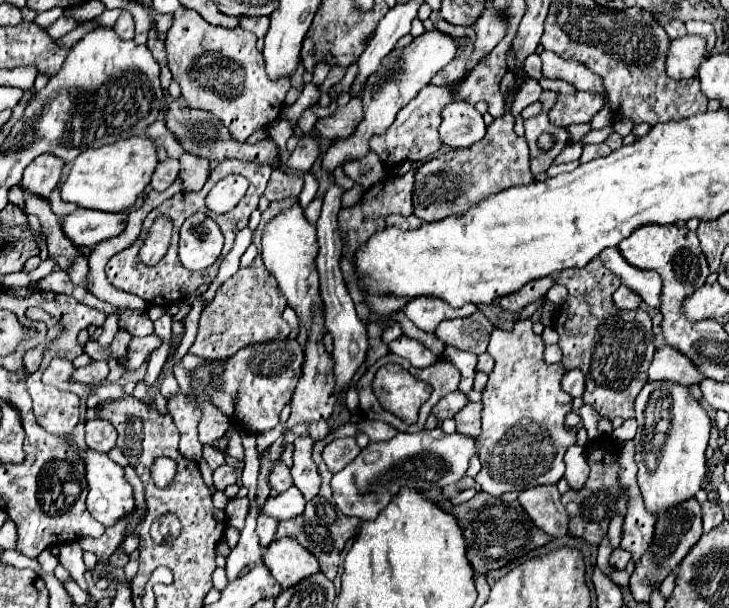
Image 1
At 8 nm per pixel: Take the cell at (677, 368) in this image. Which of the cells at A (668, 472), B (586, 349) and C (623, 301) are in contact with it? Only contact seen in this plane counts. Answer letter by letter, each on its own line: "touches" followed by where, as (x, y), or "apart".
A: touches (668, 381)
B: touches (650, 365)
C: apart

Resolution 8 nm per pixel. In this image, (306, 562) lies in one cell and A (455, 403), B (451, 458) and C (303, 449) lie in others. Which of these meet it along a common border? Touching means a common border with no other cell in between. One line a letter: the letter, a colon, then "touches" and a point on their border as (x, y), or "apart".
A: apart
B: apart
C: apart

